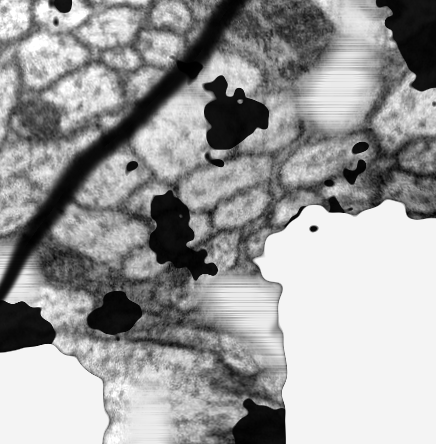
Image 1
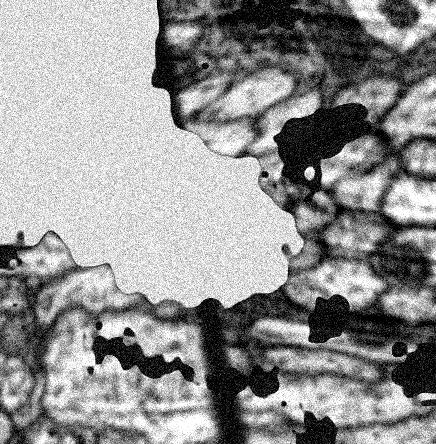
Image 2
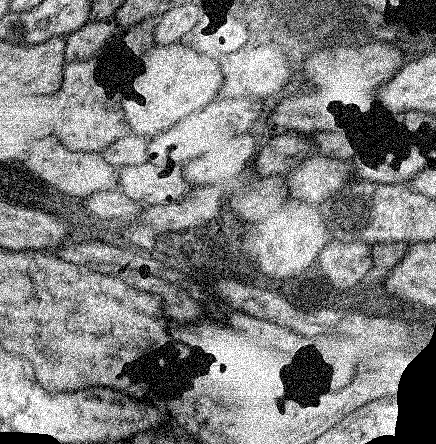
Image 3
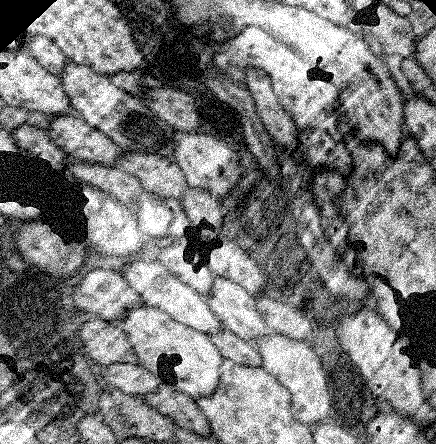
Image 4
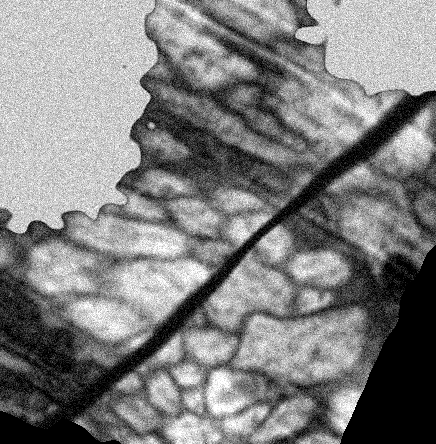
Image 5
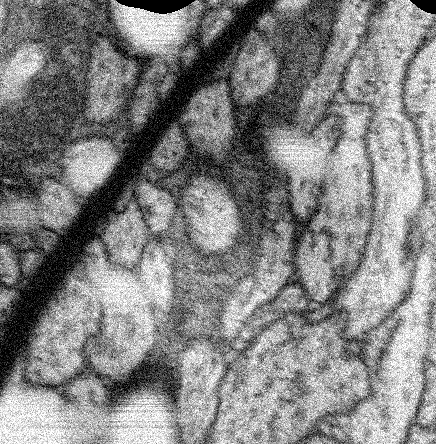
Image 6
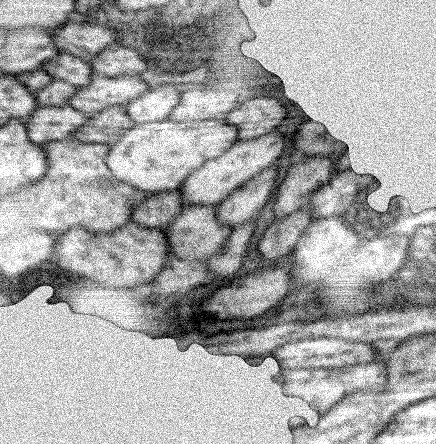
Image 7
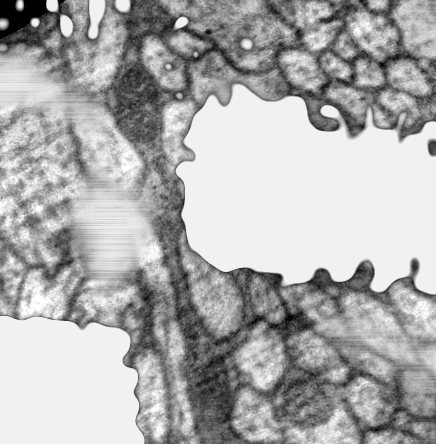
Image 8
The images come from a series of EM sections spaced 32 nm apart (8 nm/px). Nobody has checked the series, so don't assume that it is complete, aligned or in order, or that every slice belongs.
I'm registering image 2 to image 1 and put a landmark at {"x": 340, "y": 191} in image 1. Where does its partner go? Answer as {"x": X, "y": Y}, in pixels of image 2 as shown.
{"x": 344, "y": 196}

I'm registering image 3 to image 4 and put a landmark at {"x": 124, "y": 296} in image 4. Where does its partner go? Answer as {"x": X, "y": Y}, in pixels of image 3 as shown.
{"x": 245, "y": 83}

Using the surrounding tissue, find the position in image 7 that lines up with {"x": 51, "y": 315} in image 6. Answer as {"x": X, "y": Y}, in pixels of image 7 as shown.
{"x": 76, "y": 186}

